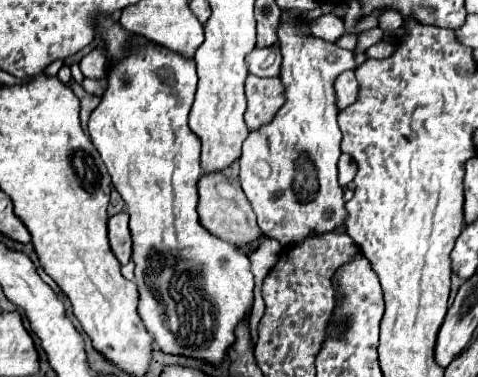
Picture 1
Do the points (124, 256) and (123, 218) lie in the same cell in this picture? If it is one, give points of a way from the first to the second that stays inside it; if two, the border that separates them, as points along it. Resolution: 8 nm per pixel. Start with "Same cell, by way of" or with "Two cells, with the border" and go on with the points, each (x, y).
Same cell, by way of (128, 244), (126, 238)

